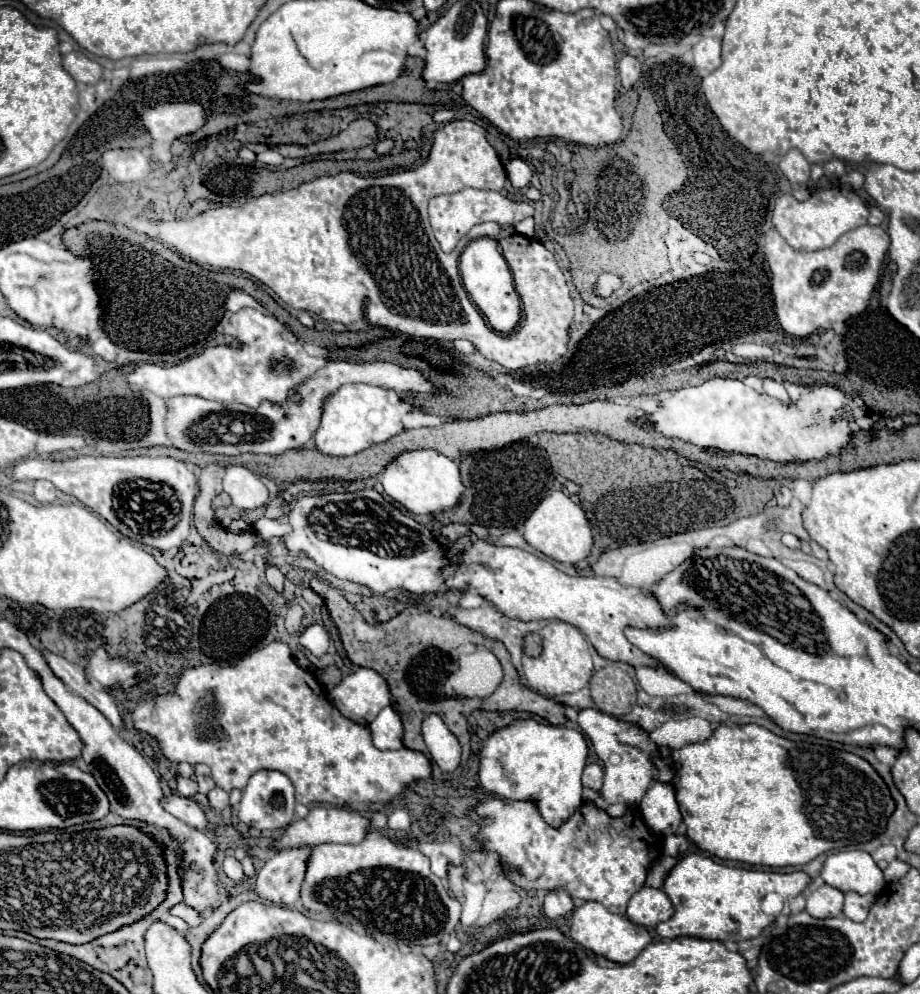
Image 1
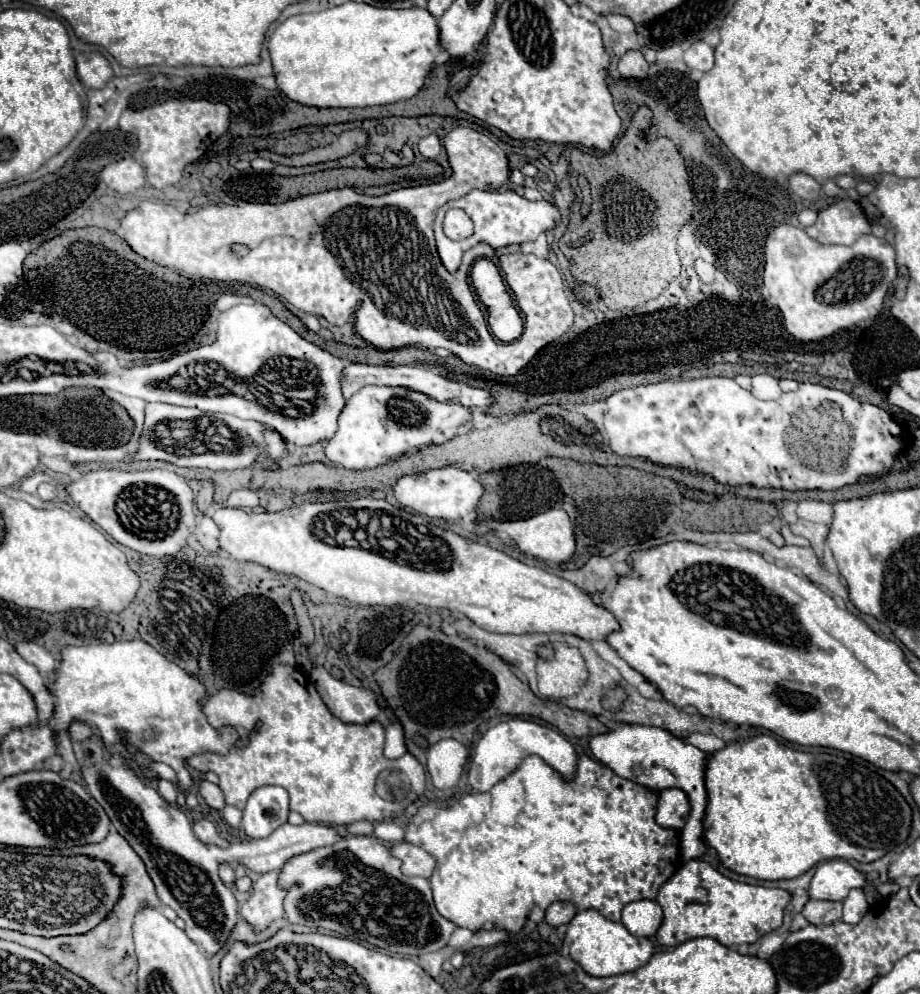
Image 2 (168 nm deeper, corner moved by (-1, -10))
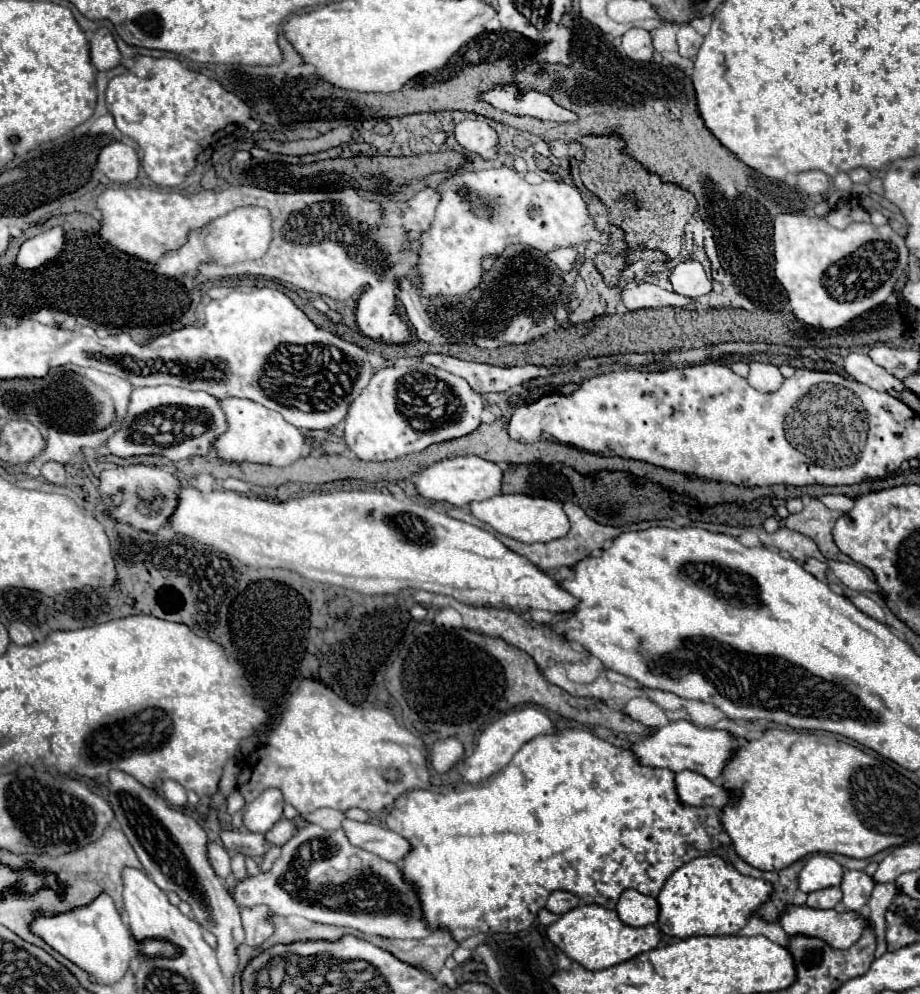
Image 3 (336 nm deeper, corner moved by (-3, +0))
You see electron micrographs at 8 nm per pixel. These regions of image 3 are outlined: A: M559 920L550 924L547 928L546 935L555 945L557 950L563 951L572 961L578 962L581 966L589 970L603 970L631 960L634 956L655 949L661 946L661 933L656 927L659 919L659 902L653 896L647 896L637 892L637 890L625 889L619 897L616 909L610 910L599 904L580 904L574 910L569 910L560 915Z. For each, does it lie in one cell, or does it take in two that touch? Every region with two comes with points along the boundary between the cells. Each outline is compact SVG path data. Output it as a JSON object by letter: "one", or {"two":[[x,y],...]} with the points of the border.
{"A":{"two":[[616,909],[618,917],[629,925],[636,927],[640,925],[655,925]]}}

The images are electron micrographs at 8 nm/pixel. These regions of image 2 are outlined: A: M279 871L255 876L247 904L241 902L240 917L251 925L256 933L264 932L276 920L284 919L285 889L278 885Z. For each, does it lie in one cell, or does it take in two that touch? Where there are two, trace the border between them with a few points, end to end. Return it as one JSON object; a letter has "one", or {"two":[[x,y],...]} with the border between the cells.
{"A":"one"}

